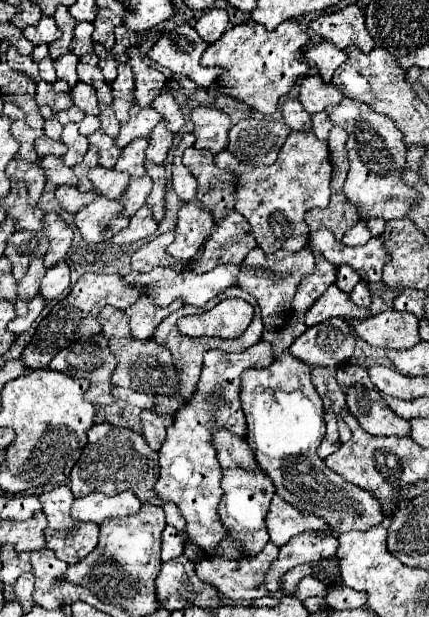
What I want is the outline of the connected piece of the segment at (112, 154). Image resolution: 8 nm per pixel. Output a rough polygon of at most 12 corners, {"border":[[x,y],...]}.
{"border":[[102,129],[88,137],[100,149],[100,165],[114,167],[122,149]]}

